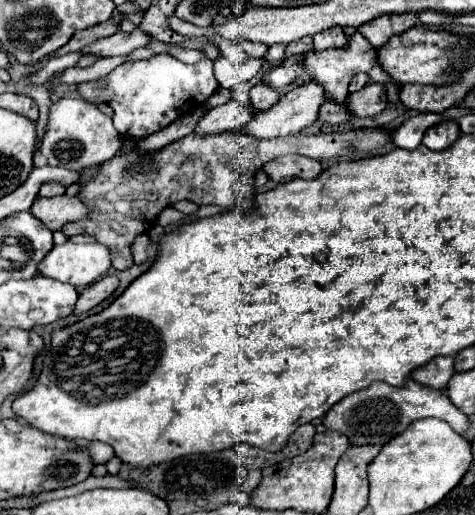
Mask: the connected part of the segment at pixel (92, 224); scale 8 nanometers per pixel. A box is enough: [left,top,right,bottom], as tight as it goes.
[63,128,389,270]

